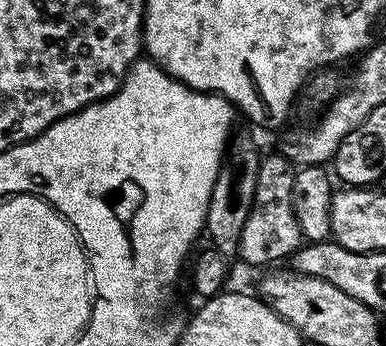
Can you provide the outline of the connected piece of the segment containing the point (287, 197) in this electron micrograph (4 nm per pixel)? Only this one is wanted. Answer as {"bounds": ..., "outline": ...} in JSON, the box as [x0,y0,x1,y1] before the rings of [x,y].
{"bounds":[238,154,304,266],"outline":[[[282,154],[276,156],[264,155],[259,162],[259,177],[257,178],[257,190],[253,198],[253,210],[249,210],[249,218],[245,221],[245,228],[241,230],[241,242],[239,243],[238,255],[243,256],[243,260],[247,264],[271,264],[267,266],[275,266],[278,260],[286,261],[288,258],[295,255],[304,243],[303,235],[301,234],[301,226],[297,226],[297,214],[293,214],[293,178],[295,177],[296,169],[293,167],[290,160]]]}

